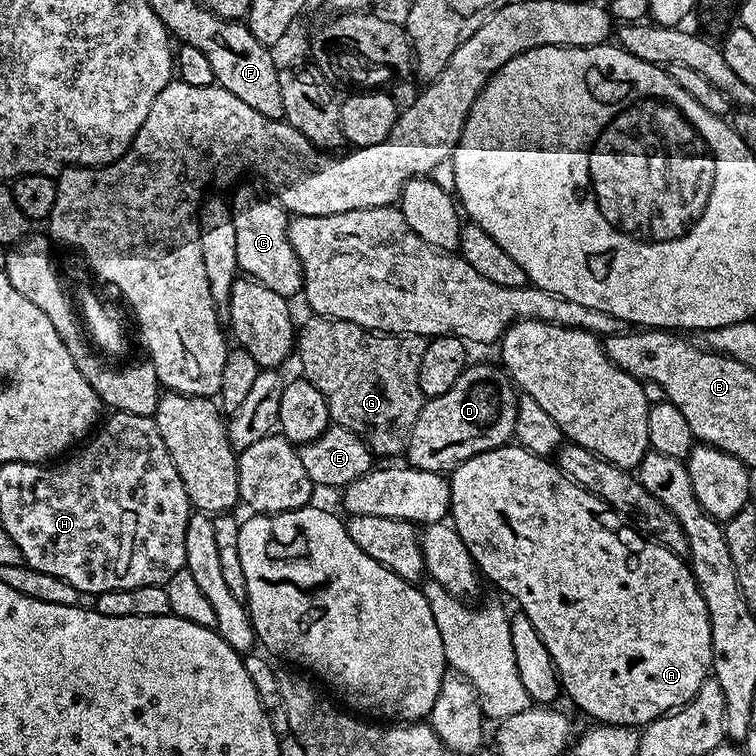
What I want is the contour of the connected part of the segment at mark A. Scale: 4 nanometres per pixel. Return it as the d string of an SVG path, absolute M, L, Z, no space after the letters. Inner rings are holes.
M519 446L491 448L488 452L462 462L451 472L450 483L452 485L450 522L458 530L462 542L466 542L466 550L470 550L481 577L485 581L493 580L510 599L516 600L517 606L520 607L517 609L526 618L530 618L534 630L538 630L554 662L556 675L560 677L560 687L565 697L569 696L586 715L593 716L596 719L593 721L635 729L651 724L660 716L675 712L696 697L697 690L710 676L712 639L706 602L698 590L696 580L692 577L691 567L681 557L673 554L663 544L657 544L655 540L641 534L606 502L602 502L586 489L579 488L574 481L560 473L560 469L551 459L536 456Z

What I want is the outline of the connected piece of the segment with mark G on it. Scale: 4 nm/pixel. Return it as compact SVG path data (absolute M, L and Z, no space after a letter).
M313 315L312 320L308 320L298 332L298 339L294 345L295 351L300 352L300 368L303 379L309 380L318 390L318 394L322 394L322 398L328 400L328 415L332 424L341 424L344 428L348 428L351 432L356 432L359 436L364 437L368 441L369 448L377 457L380 456L396 456L405 451L408 446L408 435L414 426L414 422L418 418L418 414L422 410L426 397L422 394L422 386L418 386L418 366L422 366L422 354L426 343L425 337L409 336L407 334L381 334L375 330L369 330L358 326L354 322L346 322L345 320L331 320L328 316Z

